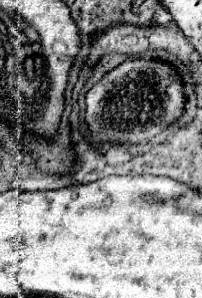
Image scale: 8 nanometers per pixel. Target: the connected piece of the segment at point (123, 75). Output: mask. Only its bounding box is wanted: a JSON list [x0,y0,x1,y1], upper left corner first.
[86,60,184,142]

